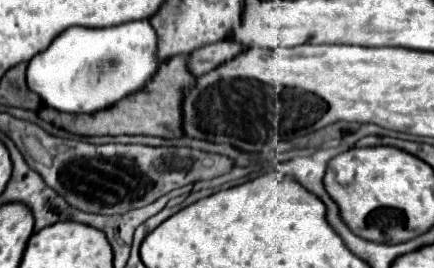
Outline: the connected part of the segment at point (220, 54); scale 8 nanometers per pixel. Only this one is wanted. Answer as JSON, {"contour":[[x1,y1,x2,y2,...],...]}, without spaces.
{"contour":[[229,40,201,46,187,56,187,68,191,74,201,76,201,74,207,74,209,70,217,68,219,64,227,62,229,58,233,58,237,52,243,52,243,50,247,50,247,48,243,48,241,44,229,42]]}

